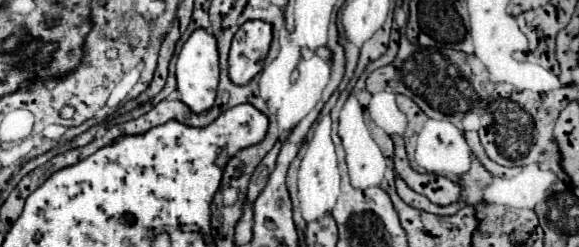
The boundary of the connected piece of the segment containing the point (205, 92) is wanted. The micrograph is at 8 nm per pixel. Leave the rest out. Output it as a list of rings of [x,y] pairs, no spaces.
[[[196,29],[188,41],[184,43],[178,61],[176,61],[176,79],[178,79],[178,91],[180,99],[194,111],[202,113],[214,105],[216,87],[218,87],[218,47],[216,37],[206,29]]]

